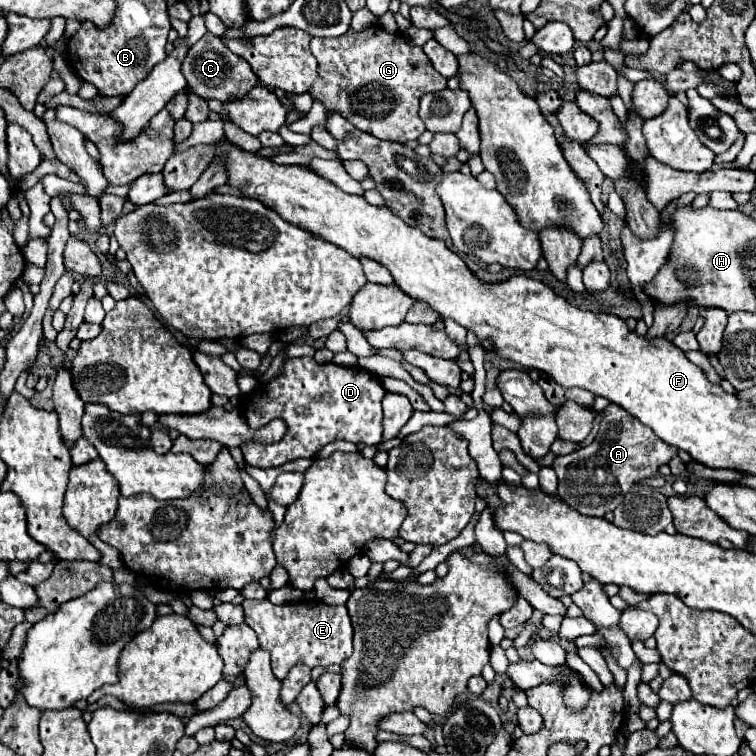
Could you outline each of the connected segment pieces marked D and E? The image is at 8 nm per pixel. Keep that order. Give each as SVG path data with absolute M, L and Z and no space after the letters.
M301 356L301 358L289 358L283 362L283 368L277 378L273 378L265 388L255 390L253 394L247 394L241 398L243 416L247 420L247 426L251 430L259 430L265 424L269 424L273 418L281 418L287 424L287 432L279 442L263 444L263 442L245 442L241 446L241 452L245 460L251 466L257 468L275 468L285 462L297 460L297 458L315 458L317 452L335 440L347 440L347 442L363 442L367 446L379 444L383 438L383 410L381 410L381 398L385 396L385 388L381 386L381 380L371 374L369 370L361 366L337 366L337 364L317 364L313 356Z
M245 600L245 622L255 630L259 646L271 654L271 670L283 680L293 664L303 662L309 668L343 664L353 650L353 626L345 606L329 606L319 600L303 600L291 606L275 606L265 600Z

